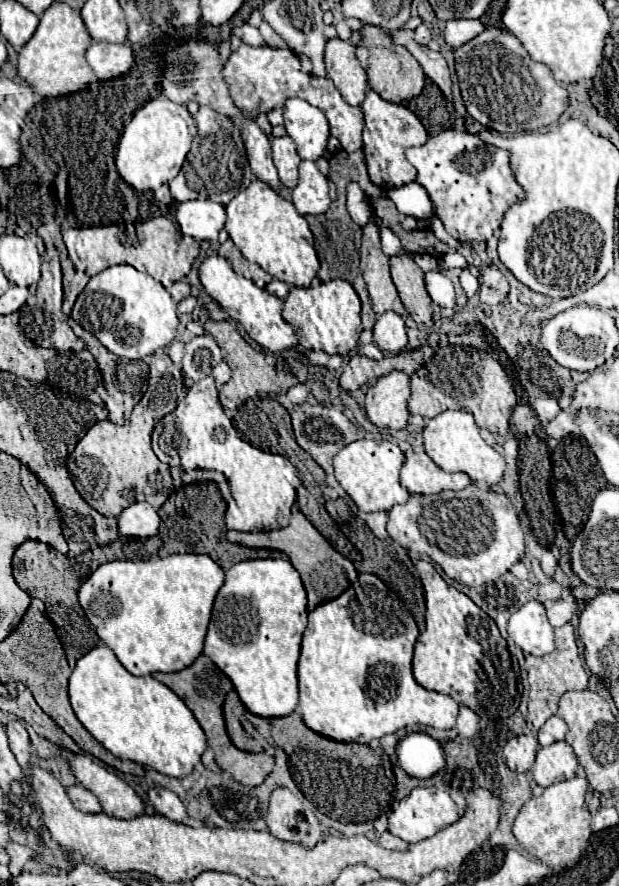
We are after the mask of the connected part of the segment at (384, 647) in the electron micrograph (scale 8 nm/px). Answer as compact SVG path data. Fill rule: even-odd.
M352 587L308 613L298 661L302 721L312 731L344 743L370 743L370 739L380 739L418 723L452 729L458 703L448 695L426 691L414 681L412 647L418 627L410 611L390 591L384 605L376 607L374 613L378 621L366 623Z

